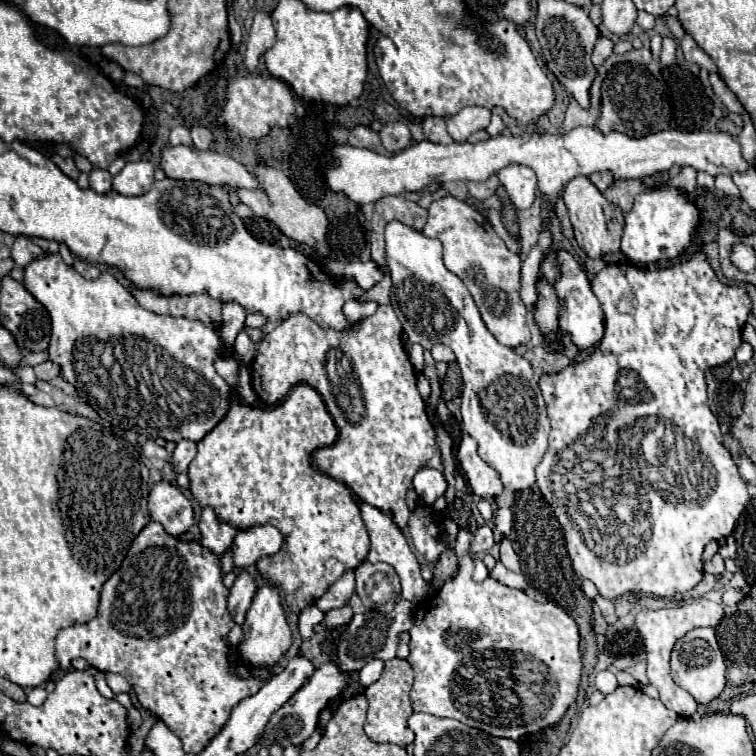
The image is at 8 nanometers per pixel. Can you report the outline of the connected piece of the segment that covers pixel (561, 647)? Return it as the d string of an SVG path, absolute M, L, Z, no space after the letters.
M460 528L454 547L460 567L458 576L448 580L440 592L422 602L422 606L416 607L414 612L408 656L414 670L414 686L410 690L412 708L414 712L454 718L492 736L504 736L520 742L526 734L556 726L568 706L576 700L582 674L578 626L560 606L552 602L536 602L522 590L508 588L490 576L480 584L474 582L474 564L469 554L472 538L473 534L466 528Z

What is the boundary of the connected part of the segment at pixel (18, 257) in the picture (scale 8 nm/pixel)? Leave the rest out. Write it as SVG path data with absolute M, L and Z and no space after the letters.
M26 236L16 238L16 242L12 246L12 258L14 258L14 262L18 266L24 268L24 266L28 266L32 260L36 260L40 256L44 256L44 252L36 244L32 244L30 238L26 238Z

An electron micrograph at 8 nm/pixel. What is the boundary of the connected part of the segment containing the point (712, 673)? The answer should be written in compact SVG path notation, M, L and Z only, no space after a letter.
M694 628L676 642L670 660L670 676L698 704L710 704L714 698L720 696L720 692L726 686L724 672L726 672L726 664L724 664L722 650L716 642L714 628Z

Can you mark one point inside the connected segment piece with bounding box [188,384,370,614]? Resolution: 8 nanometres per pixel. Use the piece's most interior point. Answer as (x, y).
(254, 468)

